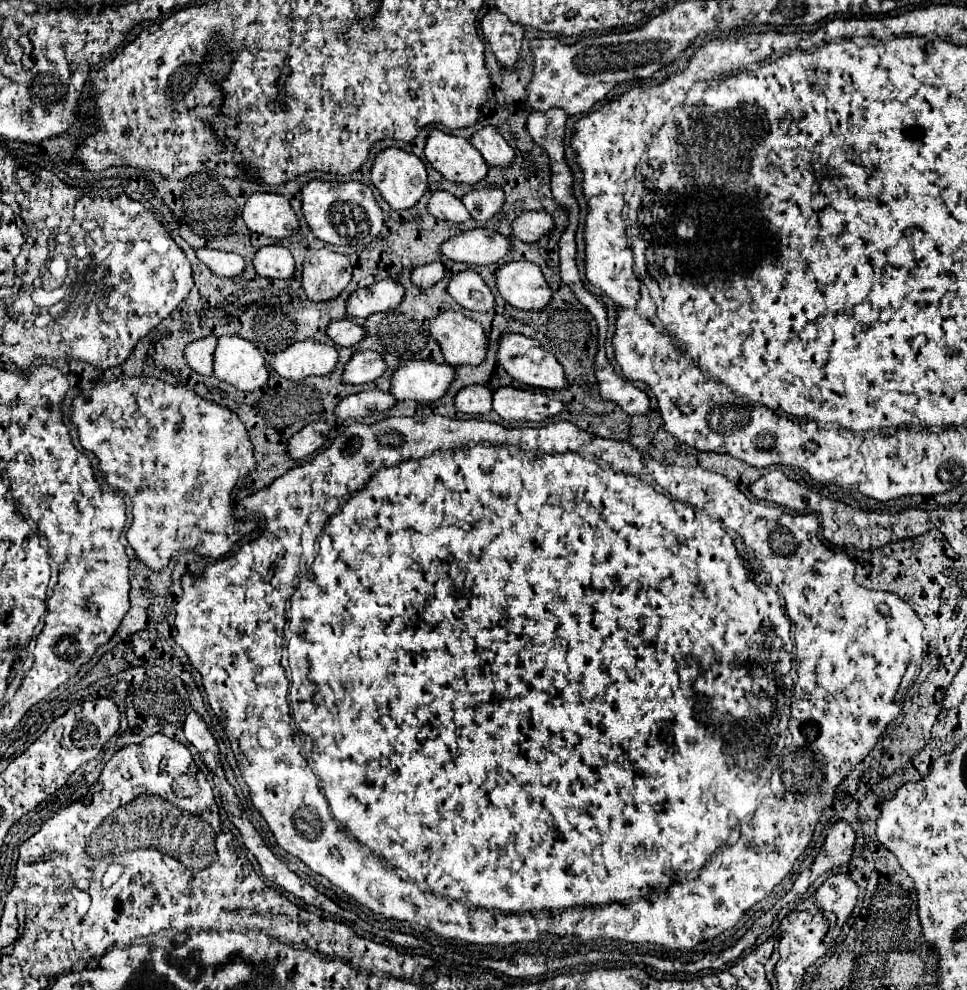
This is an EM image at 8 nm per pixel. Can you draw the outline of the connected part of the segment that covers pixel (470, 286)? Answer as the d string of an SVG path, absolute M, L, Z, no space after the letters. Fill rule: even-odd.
M465 270L465 272L455 274L447 290L453 296L453 300L459 302L465 310L487 312L495 308L495 296L477 272Z

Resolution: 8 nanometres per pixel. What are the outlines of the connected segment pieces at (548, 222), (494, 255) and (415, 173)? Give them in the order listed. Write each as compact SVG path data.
M523 212L513 222L513 236L523 242L537 242L541 236L555 228L551 214L547 212Z
M477 228L449 238L441 246L441 254L467 264L495 264L511 252L511 240L489 228Z
M387 148L381 154L377 154L377 158L373 162L373 170L371 170L371 180L373 180L375 188L381 192L383 200L393 210L409 210L419 202L419 198L427 190L427 168L411 152L405 152L399 148Z

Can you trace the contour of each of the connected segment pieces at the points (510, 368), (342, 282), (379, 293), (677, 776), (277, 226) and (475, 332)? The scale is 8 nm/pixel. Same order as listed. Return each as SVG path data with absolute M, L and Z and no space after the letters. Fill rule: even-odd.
M503 334L497 350L499 364L509 372L509 376L523 384L545 390L565 390L567 380L563 366L551 354L545 354L541 362L535 362L531 354L537 346L539 342L535 338L527 338L523 334Z
M327 248L307 254L303 264L303 290L311 302L329 302L349 284L353 266L347 256Z
M387 278L369 288L353 292L347 302L347 312L355 318L367 318L375 312L397 308L403 296L405 296L405 288L399 282Z
M429 416L425 420L421 420L421 418L385 418L385 420L371 424L371 426L355 422L355 424L347 426L345 432L341 436L337 436L333 440L333 444L329 448L325 448L321 454L317 454L311 462L305 462L301 466L291 468L287 474L277 478L271 486L243 498L243 506L249 514L255 514L255 516L265 520L265 532L259 538L255 538L253 542L243 544L237 552L209 564L205 568L205 574L199 580L193 580L189 574L183 576L185 594L177 602L177 618L175 618L177 636L175 636L175 642L187 652L191 666L201 674L203 690L207 694L209 706L215 712L215 716L219 718L219 724L223 726L227 740L231 742L231 750L235 754L241 776L243 776L245 784L249 786L251 802L261 812L265 822L269 824L269 830L273 832L277 844L285 852L297 856L301 862L305 862L313 872L325 876L329 882L333 882L345 894L349 894L357 902L365 904L375 914L381 914L385 918L421 924L421 926L441 934L443 938L455 938L455 940L465 940L465 942L483 944L483 946L487 946L487 944L509 946L515 942L529 942L529 940L545 940L545 942L557 942L559 940L559 970L581 966L581 964L597 964L597 962L613 968L613 966L619 966L619 960L621 960L621 964L629 966L629 962L631 962L629 952L633 950L633 954L637 954L639 944L659 944L659 946L665 946L671 950L689 950L689 948L695 948L697 942L711 940L717 934L733 928L745 910L749 910L753 904L757 904L759 900L769 896L769 892L791 872L793 862L803 854L803 850L811 842L813 828L815 828L823 808L831 806L831 800L835 796L835 788L845 780L845 776L853 770L853 766L859 764L871 752L871 748L875 746L879 736L885 732L887 724L897 714L899 716L903 714L903 705L897 706L893 698L899 690L899 684L903 680L907 666L915 665L917 676L923 676L919 672L921 672L923 656L927 652L925 650L925 624L917 618L913 608L907 602L903 602L897 594L875 592L875 590L867 590L867 588L855 584L855 580L853 580L855 566L849 560L849 556L845 552L831 552L821 540L817 540L817 516L815 514L797 514L797 516L787 514L779 506L763 504L759 500L749 499L745 492L741 492L731 480L727 480L721 474L703 470L701 466L691 468L691 466L659 464L657 460L651 460L649 454L643 456L641 450L637 450L629 442L615 442L615 440L605 440L605 438L593 436L589 432L579 430L571 422L553 422L553 424L539 426L539 428L505 428L505 426L495 422L478 419L458 420L447 418L447 416ZM249 558L259 558L259 574L257 574L257 570L249 572L249 566L247 566ZM787 616L795 624L795 660L797 660L797 676L799 676L795 682L795 688L793 688L793 680L789 676L791 662L793 662L793 642L789 636L791 624L789 624Z
M257 192L251 194L245 208L243 220L251 232L271 236L271 238L289 238L299 232L299 218L289 206L285 196Z
M451 310L431 320L431 334L439 342L445 362L451 366L479 366L487 356L487 334L483 334L483 326L463 312Z

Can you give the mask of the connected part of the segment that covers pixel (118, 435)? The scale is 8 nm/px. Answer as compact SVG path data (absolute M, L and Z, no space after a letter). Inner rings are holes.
M133 376L133 378L115 380L115 382L109 382L109 384L91 384L89 390L85 390L79 396L73 398L69 420L77 426L81 446L97 456L99 470L103 472L105 482L109 486L117 488L117 490L123 490L131 498L131 502L133 502L133 524L127 530L127 540L133 546L133 550L137 552L137 558L147 568L151 568L153 572L161 572L181 550L195 552L201 558L221 558L227 552L231 552L235 542L239 542L245 534L249 534L259 524L259 520L245 520L245 522L241 522L241 520L237 520L233 516L231 492L233 492L233 488L235 488L239 478L243 478L243 476L247 476L249 472L255 470L255 458L253 458L253 444L249 440L249 432L247 432L245 424L229 408L219 406L215 402L209 402L209 400L201 398L199 394L195 394L193 390L189 390L185 386L173 386L173 384L167 384L167 382L157 380L157 378L137 378L137 376Z

